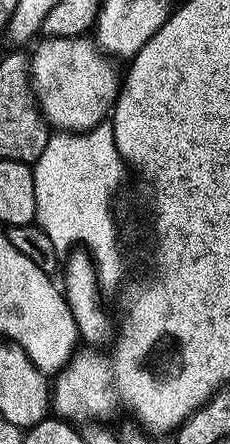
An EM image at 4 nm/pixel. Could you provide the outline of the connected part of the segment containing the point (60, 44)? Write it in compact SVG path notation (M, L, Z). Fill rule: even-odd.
M45 36L36 44L37 49L29 56L29 82L33 99L41 109L45 123L62 132L86 132L102 123L112 113L113 105L117 103L117 93L121 91L122 77L119 72L117 76L118 65L85 36Z

